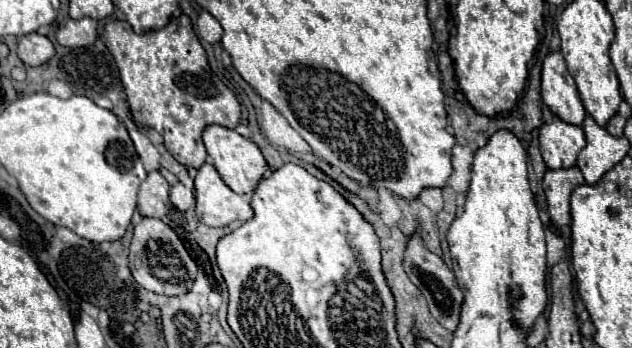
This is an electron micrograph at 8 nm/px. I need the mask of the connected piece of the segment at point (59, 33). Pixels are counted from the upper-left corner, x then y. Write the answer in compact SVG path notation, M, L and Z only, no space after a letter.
M90 17L84 19L70 19L64 27L56 29L56 39L64 47L88 47L98 37L98 23Z

